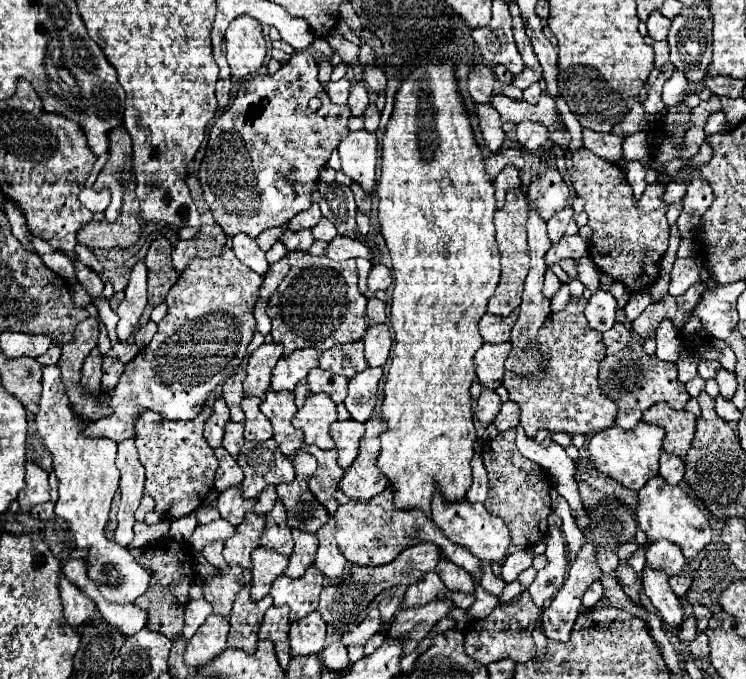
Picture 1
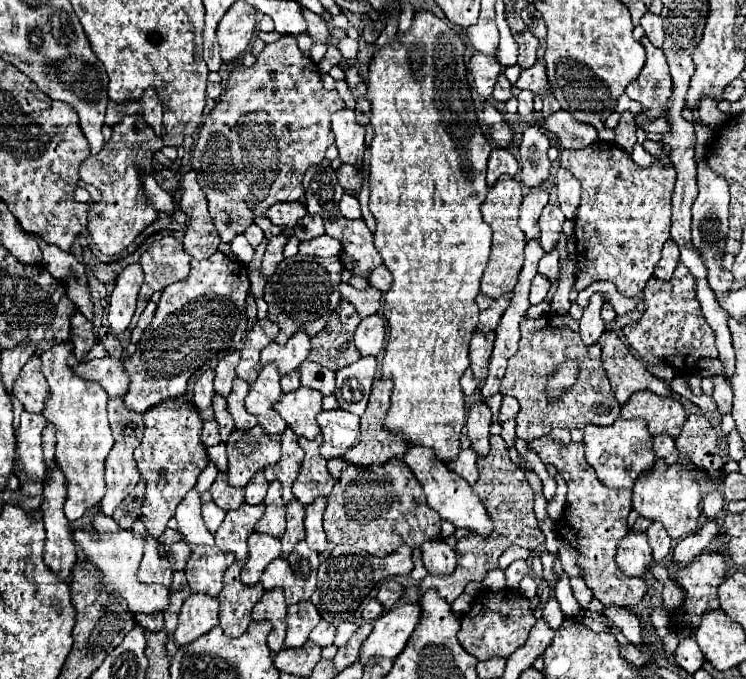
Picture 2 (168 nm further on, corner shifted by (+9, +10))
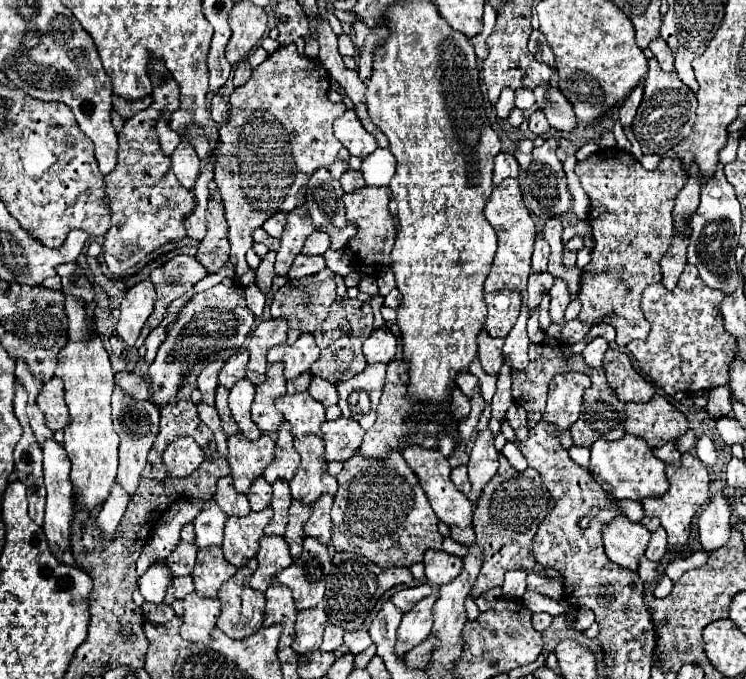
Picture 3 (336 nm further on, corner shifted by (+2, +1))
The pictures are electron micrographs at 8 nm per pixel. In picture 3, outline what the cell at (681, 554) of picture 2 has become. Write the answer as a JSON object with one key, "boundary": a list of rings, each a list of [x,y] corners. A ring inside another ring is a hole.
{"boundary":[[[714,493],[698,517],[700,545],[706,551],[722,547],[730,539],[730,509],[722,493]]]}

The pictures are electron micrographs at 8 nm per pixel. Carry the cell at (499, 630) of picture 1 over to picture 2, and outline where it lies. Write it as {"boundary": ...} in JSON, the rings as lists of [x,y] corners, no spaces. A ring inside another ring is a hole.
{"boundary":[[[515,590],[501,592],[483,592],[471,606],[467,614],[461,618],[461,630],[457,634],[459,644],[477,660],[489,660],[493,656],[509,658],[517,648],[521,648],[527,640],[531,626],[535,624],[533,610],[529,600]]]}

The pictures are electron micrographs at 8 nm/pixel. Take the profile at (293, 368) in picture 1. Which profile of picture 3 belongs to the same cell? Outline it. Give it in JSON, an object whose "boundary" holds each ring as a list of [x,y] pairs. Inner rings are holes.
{"boundary":[[[302,333],[292,345],[276,345],[268,351],[268,363],[282,361],[286,365],[286,379],[294,379],[304,371],[310,371],[312,363],[318,359],[320,349],[312,333]]]}

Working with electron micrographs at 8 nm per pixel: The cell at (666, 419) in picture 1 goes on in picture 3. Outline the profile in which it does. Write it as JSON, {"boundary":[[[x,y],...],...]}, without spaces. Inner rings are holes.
{"boundary":[[[660,395],[648,403],[626,403],[626,433],[642,437],[652,449],[676,441],[686,429],[686,417]]]}

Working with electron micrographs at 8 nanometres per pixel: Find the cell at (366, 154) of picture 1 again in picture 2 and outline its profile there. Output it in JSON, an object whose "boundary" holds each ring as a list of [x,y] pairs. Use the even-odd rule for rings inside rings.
{"boundary":[[[349,108],[335,112],[331,120],[331,130],[335,134],[335,146],[339,148],[339,160],[343,164],[359,166],[365,154],[365,130],[355,120],[355,112]]]}

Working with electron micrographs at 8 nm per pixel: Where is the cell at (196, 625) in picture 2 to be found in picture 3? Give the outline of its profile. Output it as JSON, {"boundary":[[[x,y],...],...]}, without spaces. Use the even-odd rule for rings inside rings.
{"boundary":[[[190,593],[184,599],[184,615],[180,633],[182,637],[196,641],[210,641],[210,631],[216,627],[216,619],[220,613],[220,601],[216,597],[202,597],[198,593]]]}

